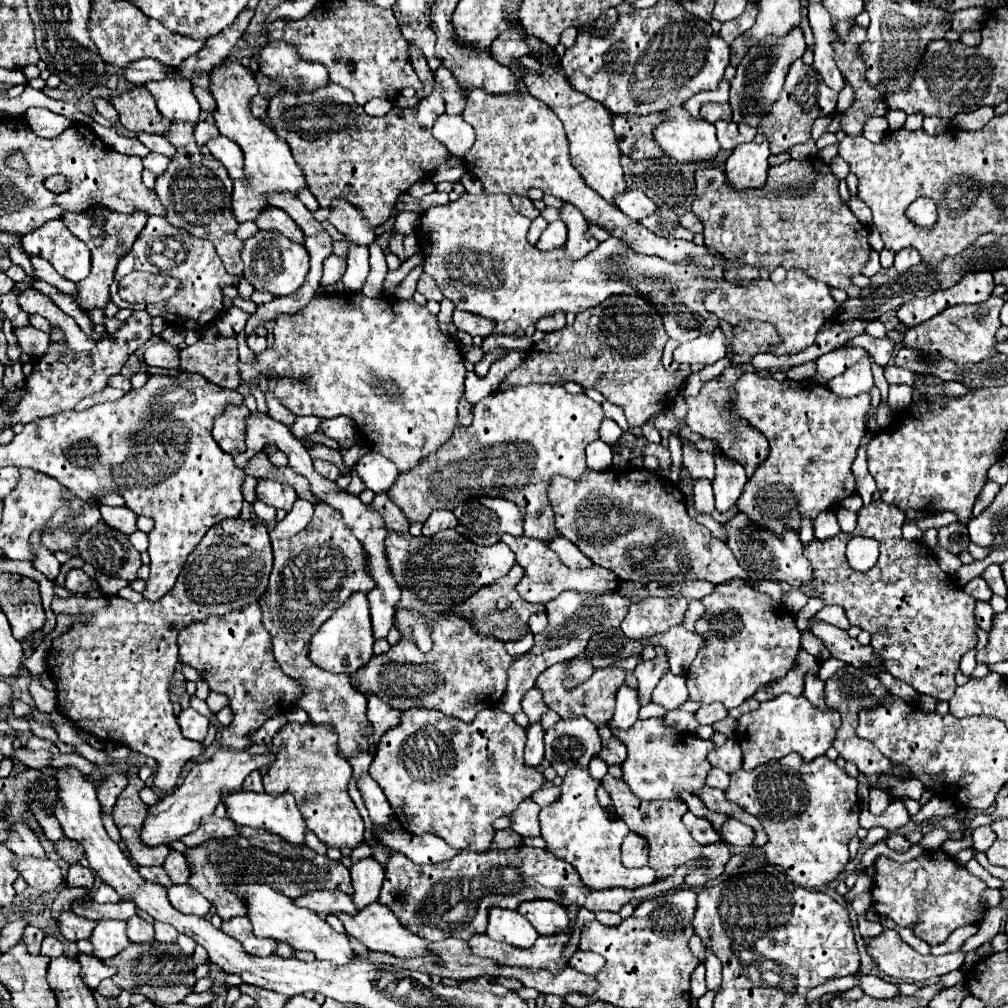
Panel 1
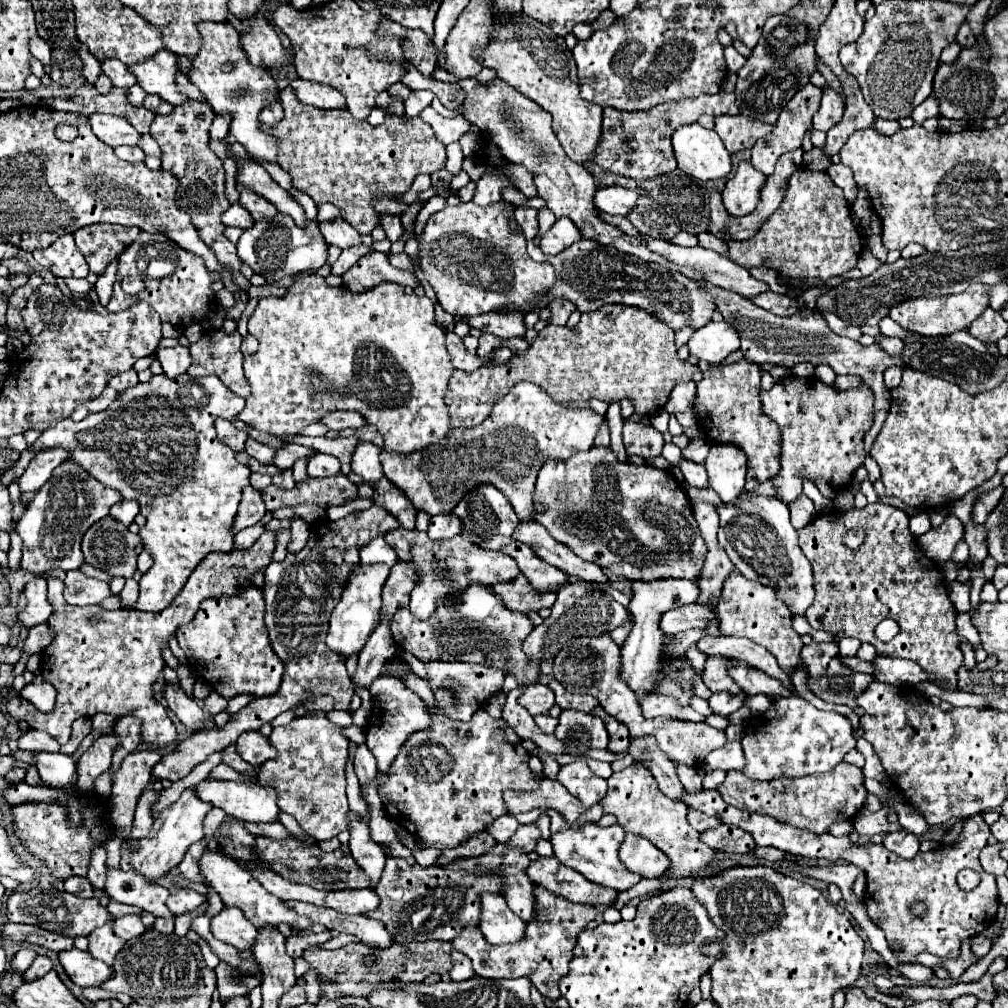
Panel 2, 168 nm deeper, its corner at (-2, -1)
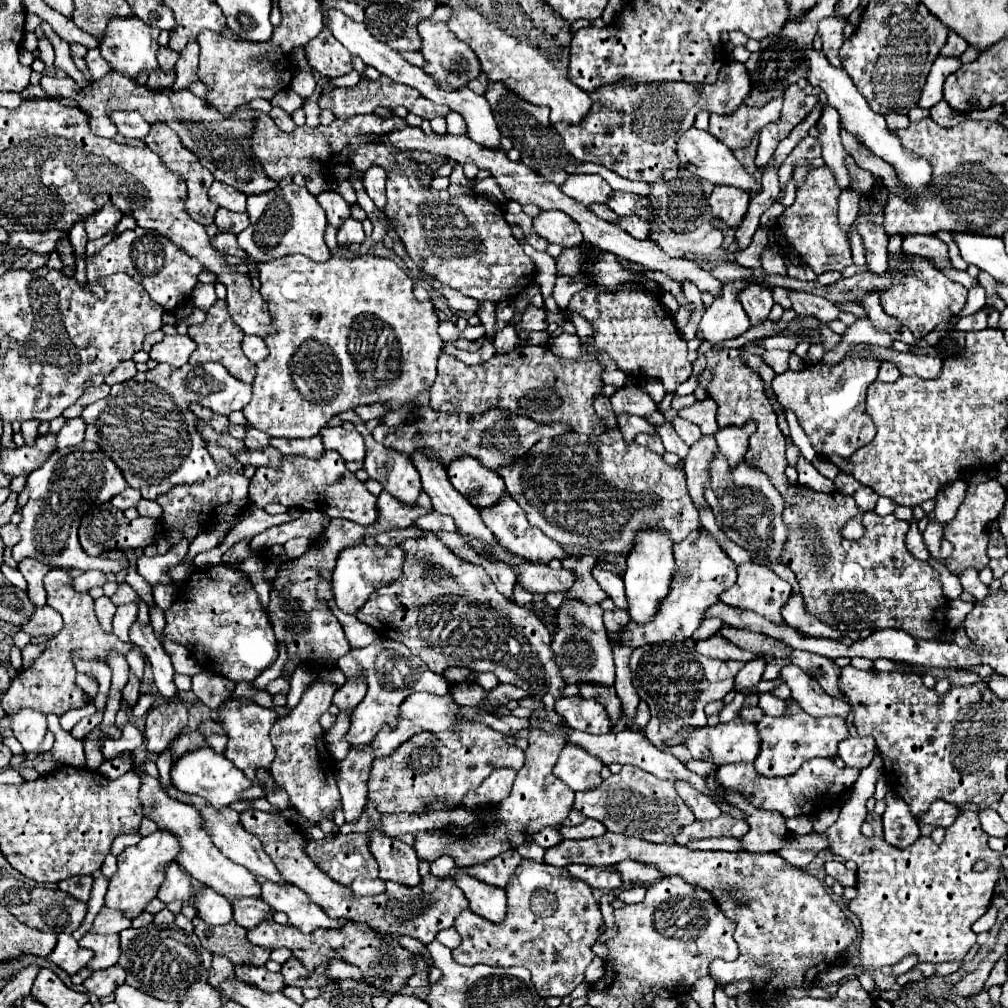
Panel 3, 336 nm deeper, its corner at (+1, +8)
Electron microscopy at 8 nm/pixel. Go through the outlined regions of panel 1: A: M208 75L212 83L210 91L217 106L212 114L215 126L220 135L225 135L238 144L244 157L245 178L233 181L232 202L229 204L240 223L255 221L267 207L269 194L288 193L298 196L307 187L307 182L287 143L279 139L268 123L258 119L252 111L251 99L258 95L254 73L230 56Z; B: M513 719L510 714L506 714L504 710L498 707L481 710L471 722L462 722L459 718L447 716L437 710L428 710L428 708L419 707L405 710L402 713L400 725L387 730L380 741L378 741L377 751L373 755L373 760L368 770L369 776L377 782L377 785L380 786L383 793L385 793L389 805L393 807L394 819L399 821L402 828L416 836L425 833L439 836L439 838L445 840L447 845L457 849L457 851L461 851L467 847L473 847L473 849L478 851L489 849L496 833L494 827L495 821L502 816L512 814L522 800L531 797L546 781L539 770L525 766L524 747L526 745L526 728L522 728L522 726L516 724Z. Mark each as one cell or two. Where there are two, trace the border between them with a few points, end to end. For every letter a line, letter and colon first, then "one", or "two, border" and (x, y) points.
A: one
B: one

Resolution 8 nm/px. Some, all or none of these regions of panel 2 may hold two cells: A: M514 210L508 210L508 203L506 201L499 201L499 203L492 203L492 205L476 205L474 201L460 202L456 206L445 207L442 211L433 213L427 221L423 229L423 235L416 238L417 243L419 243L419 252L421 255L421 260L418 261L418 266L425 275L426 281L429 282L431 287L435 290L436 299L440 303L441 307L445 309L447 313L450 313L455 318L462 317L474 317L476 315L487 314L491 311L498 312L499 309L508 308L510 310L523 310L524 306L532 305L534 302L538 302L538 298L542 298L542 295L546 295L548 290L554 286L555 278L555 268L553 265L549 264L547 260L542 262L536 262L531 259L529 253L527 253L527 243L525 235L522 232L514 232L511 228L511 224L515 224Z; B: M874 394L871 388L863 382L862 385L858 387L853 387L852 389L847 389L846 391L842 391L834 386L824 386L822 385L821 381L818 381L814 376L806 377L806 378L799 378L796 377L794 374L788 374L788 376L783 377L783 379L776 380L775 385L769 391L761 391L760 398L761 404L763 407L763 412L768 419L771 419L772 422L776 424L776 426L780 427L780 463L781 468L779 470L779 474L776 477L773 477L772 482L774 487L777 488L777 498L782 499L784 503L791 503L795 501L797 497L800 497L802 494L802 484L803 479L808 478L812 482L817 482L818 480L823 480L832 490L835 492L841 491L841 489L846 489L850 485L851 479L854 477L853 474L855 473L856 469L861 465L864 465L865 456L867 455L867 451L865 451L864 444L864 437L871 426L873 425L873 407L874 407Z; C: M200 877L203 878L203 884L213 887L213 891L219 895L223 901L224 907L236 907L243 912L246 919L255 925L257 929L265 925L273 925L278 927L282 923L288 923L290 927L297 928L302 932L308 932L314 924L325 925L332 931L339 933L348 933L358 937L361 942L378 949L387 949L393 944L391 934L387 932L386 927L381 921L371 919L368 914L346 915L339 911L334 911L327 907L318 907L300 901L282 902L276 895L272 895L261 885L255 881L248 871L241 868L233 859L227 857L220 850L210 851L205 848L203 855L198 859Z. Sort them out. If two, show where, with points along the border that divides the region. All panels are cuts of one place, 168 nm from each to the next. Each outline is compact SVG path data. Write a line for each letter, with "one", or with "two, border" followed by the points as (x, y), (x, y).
A: one
B: one
C: two, border (286, 902), (299, 915), (304, 915), (313, 924)

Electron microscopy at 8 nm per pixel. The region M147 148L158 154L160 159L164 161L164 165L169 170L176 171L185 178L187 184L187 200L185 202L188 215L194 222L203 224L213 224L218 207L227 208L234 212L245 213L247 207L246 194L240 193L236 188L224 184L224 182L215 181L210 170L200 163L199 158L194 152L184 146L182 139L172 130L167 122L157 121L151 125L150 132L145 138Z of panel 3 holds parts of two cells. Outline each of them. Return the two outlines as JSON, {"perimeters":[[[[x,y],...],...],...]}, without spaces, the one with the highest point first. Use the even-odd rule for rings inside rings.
{"perimeters":[[[[157,121],[151,125],[150,132],[145,138],[147,148],[158,154],[160,159],[164,161],[164,165],[169,170],[176,171],[185,178],[187,184],[187,200],[185,202],[188,215],[194,222],[203,224],[213,224],[218,207],[216,203],[208,196],[210,185],[215,182],[214,176],[210,170],[200,163],[199,158],[194,152],[190,151],[187,146],[184,146],[182,139],[172,130],[167,122]]],[[[215,181],[211,184],[208,196],[212,199],[212,202],[221,208],[245,213],[247,207],[246,194],[240,193],[239,190],[228,186],[228,184],[224,184],[224,182]]]]}

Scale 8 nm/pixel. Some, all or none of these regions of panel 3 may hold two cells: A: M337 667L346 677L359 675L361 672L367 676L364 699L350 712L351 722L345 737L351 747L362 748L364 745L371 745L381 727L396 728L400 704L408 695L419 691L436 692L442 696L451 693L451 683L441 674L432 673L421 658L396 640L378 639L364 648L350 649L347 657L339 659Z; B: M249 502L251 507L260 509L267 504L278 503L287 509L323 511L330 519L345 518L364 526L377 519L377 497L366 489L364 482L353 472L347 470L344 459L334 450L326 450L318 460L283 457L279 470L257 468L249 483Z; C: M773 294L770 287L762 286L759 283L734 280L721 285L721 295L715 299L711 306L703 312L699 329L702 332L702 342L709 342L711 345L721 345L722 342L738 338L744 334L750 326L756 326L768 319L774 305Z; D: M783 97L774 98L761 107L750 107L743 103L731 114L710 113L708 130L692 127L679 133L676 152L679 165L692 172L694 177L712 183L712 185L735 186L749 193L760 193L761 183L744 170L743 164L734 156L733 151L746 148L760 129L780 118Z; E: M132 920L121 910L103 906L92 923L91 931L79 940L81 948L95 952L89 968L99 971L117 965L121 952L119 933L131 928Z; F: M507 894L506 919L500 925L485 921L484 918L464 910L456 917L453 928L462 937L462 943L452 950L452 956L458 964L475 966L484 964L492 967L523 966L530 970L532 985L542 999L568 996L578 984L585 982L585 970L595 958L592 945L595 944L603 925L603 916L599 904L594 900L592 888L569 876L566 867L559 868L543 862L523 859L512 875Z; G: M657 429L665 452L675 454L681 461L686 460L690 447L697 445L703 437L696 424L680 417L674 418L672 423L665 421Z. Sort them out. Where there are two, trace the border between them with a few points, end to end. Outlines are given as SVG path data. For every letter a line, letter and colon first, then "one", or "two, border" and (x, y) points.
A: one
B: one
C: two, border (746, 282), (736, 291), (736, 296), (751, 324)
D: two, border (706, 131), (709, 131), (733, 150)
E: two, border (91, 931), (105, 933), (118, 934)
F: one
G: two, border (671, 423), (674, 432), (689, 447)

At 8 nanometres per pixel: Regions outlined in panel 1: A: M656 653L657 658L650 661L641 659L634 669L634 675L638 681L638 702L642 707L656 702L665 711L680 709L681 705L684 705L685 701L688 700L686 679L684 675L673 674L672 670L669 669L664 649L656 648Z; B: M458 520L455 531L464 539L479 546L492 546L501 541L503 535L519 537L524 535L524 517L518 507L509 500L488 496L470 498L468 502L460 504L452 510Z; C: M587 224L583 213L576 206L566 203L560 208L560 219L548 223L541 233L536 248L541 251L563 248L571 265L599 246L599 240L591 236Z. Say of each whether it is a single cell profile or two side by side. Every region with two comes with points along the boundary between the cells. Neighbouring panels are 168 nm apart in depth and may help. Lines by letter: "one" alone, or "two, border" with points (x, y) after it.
A: two, border (668, 668), (650, 693), (652, 701)
B: one
C: two, border (559, 219), (565, 224), (567, 229), (563, 248)

